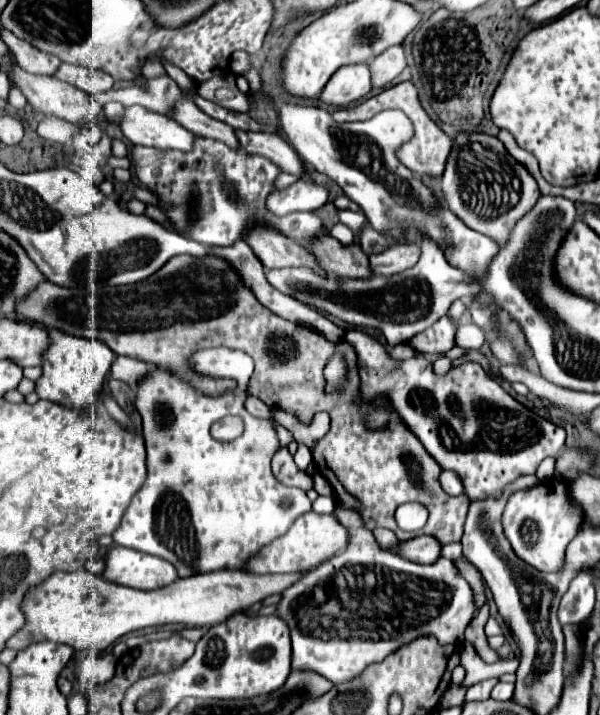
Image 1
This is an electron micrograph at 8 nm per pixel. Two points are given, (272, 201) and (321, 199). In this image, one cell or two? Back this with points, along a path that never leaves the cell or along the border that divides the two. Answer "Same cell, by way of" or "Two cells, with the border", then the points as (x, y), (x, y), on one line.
Same cell, by way of (275, 205)

